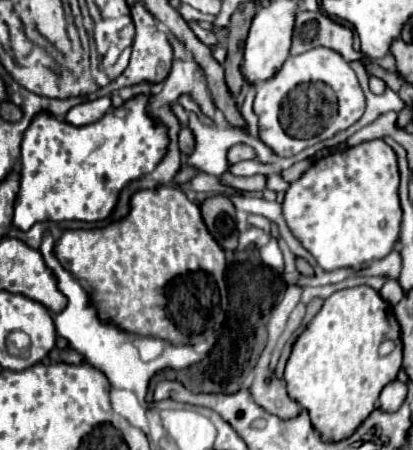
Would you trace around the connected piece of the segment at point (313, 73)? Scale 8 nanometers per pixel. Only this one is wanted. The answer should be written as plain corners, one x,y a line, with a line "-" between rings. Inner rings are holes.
312,48
304,54
298,54
298,56
290,56
284,66
272,76
268,78
268,82
258,82
256,84
256,98
254,98
254,112
258,114
260,118
260,128
258,128
258,136
260,140
278,156
296,156
298,152
302,152
306,146
312,146
320,140
326,140
326,138
332,138
336,132
340,130
346,130
348,126
352,126
362,114
364,114
364,94
362,94
362,88
358,84
358,78
354,74
354,70
350,68
350,64
334,50
330,48
-
314,80
322,80
324,84
328,84
334,94
336,94
336,104
338,104
338,110
336,110
336,116
334,116
334,122
324,128
320,134
308,138
308,140
300,140
300,138
292,138
288,136
282,126
280,126
280,102
282,98
292,90
296,88
298,84
302,82
314,82

